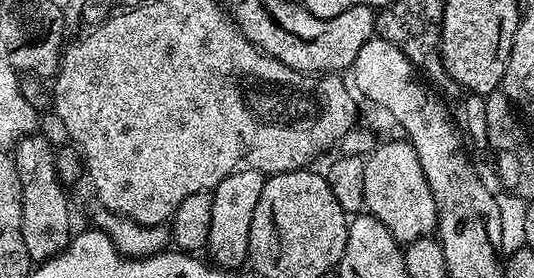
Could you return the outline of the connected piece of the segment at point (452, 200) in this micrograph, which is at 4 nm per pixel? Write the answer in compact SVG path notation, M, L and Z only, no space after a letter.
M374 37L363 45L363 49L359 49L359 57L355 57L351 74L352 86L358 92L361 90L371 102L378 103L383 110L390 111L394 121L406 131L404 134L412 143L419 165L423 165L423 173L431 185L438 223L457 223L463 215L467 215L467 223L487 223L491 235L487 237L491 255L499 255L501 230L499 205L494 192L489 192L484 181L477 176L468 153L461 148L463 135L458 124L457 127L453 124L448 109L428 91L430 88L419 78L413 62L399 48L391 45L391 41Z

